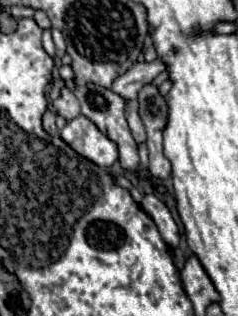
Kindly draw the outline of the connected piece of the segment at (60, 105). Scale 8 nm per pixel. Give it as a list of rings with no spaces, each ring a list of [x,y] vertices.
[[[67,87],[61,91],[59,99],[53,101],[53,107],[55,107],[55,111],[57,111],[61,117],[65,117],[65,121],[71,121],[71,119],[75,119],[75,117],[81,113],[81,111],[79,111],[79,101],[75,99],[75,95],[73,95]]]

